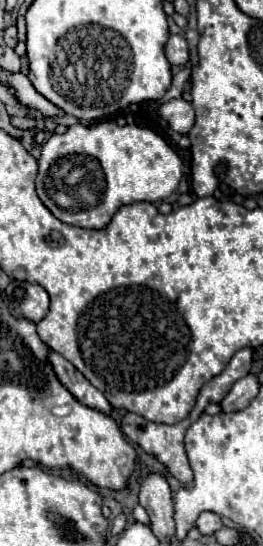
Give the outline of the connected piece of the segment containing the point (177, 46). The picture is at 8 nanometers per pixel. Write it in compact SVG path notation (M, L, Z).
M172 34L166 46L166 56L172 66L184 66L188 62L188 42L180 34Z

